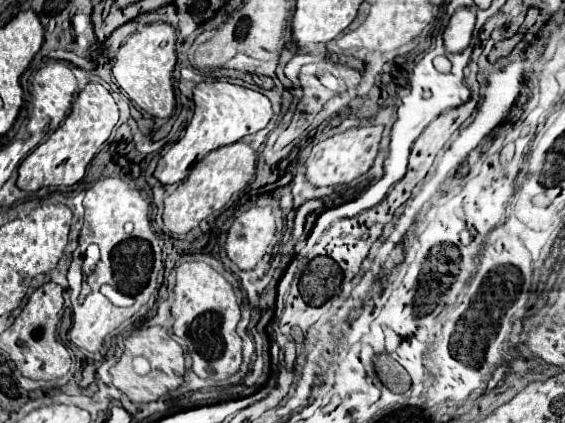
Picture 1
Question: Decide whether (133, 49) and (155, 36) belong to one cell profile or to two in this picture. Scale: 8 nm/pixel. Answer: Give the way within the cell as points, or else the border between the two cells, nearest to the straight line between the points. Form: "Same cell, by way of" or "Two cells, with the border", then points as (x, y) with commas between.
Same cell, by way of (143, 39)

